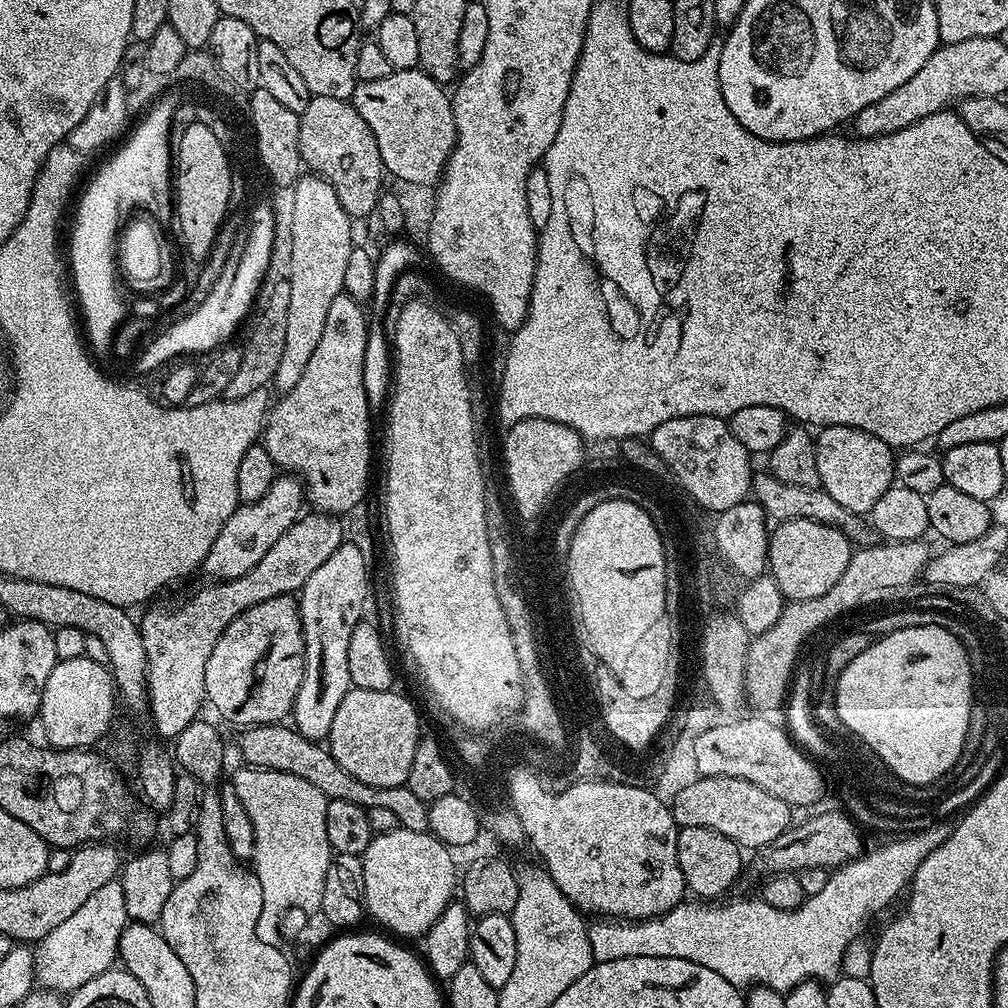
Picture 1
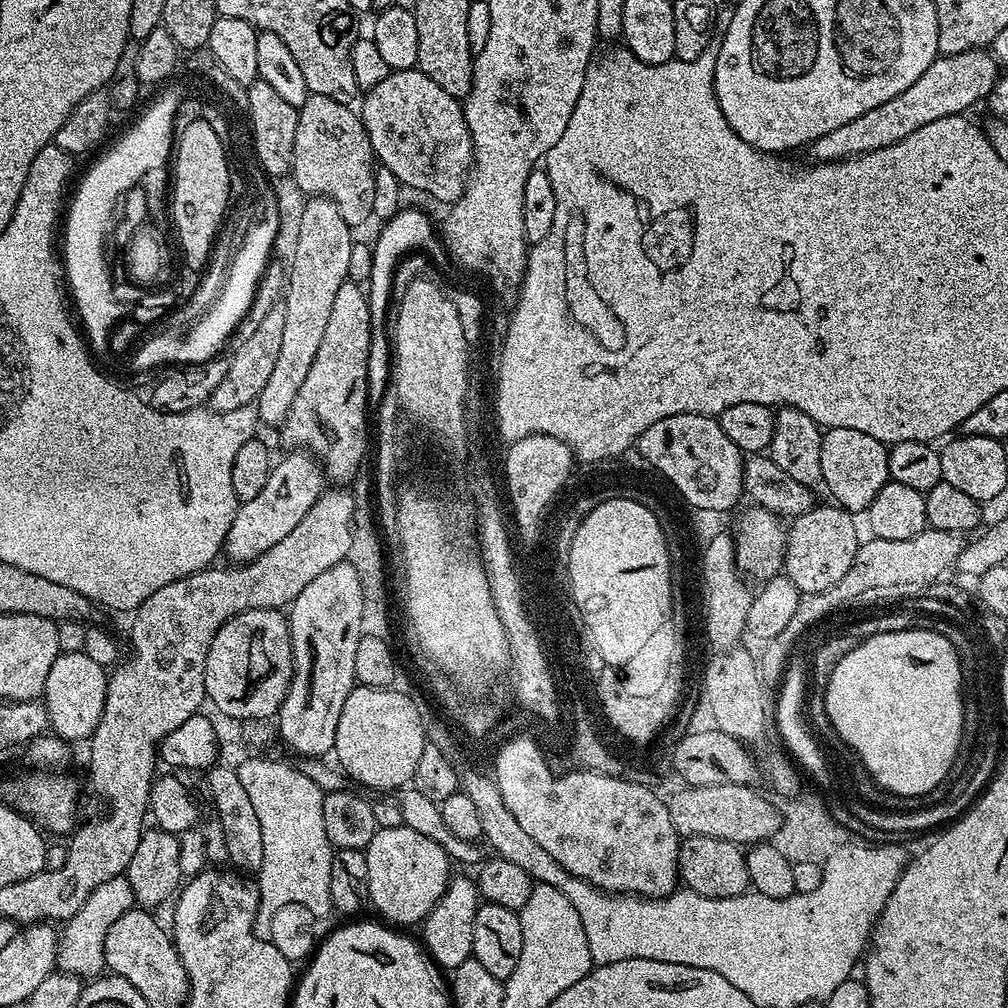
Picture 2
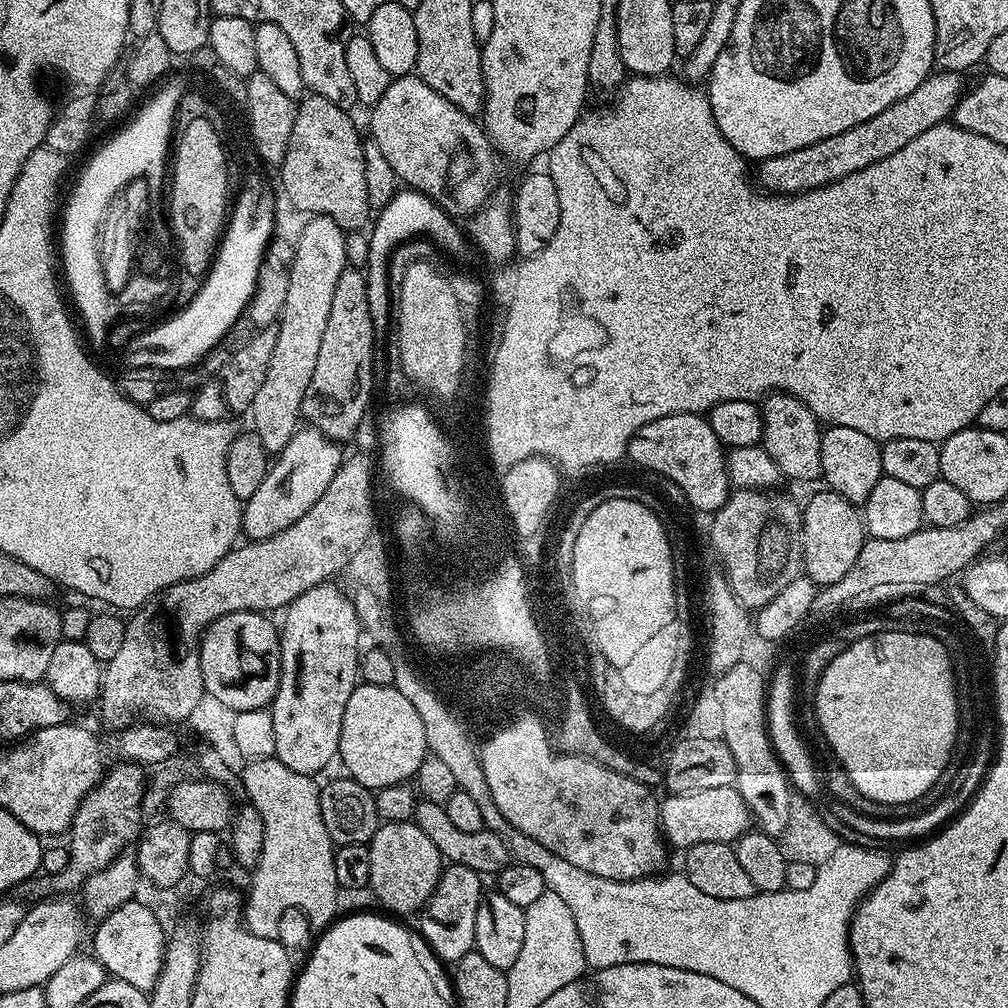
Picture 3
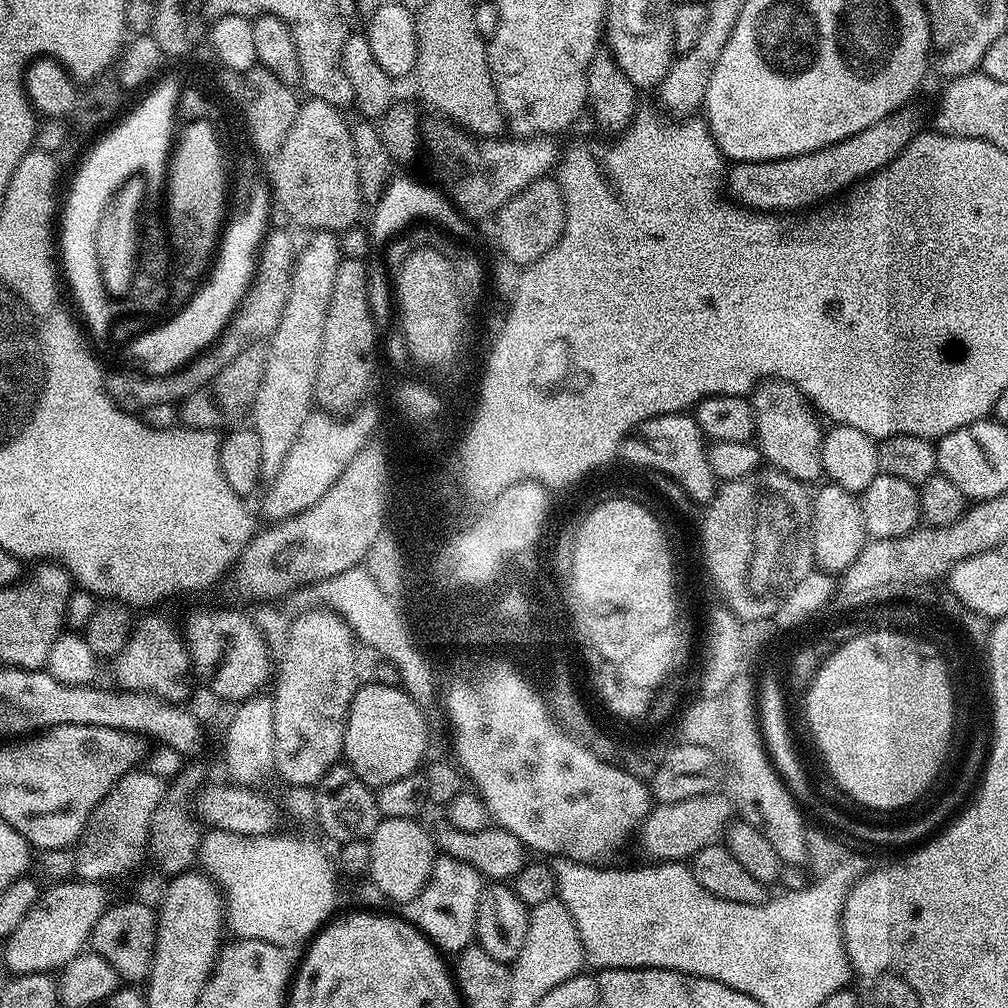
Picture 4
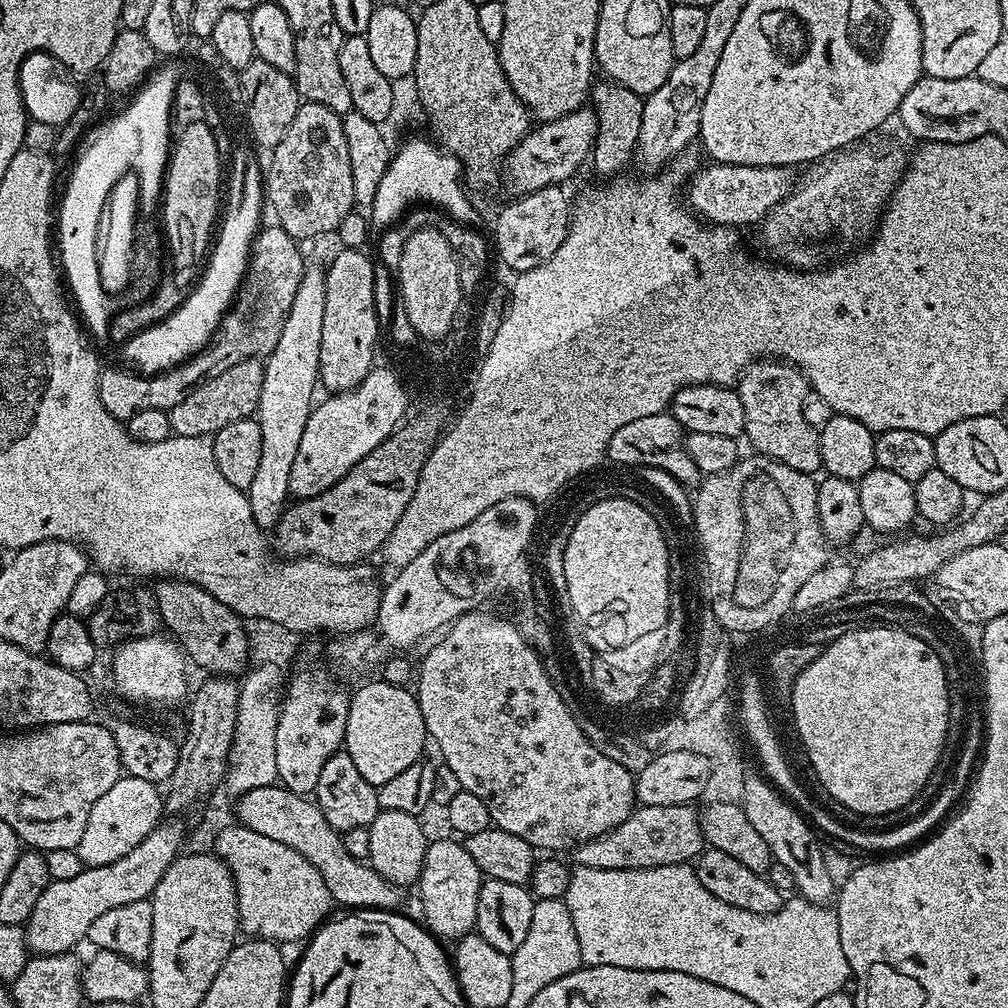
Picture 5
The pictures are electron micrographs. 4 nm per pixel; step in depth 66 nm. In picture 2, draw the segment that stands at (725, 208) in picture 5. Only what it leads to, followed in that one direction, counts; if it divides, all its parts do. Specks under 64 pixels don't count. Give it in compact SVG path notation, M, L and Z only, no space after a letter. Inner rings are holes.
M971 48L962 54L949 56L937 55L930 66L926 66L926 74L906 86L902 94L890 98L890 102L882 102L882 106L874 106L874 110L866 110L862 118L853 118L846 126L838 126L838 130L830 130L830 134L822 134L810 146L811 159L816 162L829 160L847 160L882 150L886 146L894 146L894 142L902 142L906 134L914 134L914 130L922 130L926 122L934 122L938 118L959 116L967 113L971 104L987 101L998 79L998 65L991 51Z

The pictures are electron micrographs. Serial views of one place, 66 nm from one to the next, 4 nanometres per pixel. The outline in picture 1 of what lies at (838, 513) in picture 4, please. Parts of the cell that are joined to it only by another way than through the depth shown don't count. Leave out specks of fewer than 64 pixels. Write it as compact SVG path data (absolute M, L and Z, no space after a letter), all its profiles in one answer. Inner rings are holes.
M798 518L797 520L779 521L771 529L768 538L768 563L767 571L772 576L774 582L778 582L778 590L789 601L809 600L818 598L846 574L846 566L850 562L854 551L853 541L846 533L834 526L826 526L822 522L814 522L810 518Z

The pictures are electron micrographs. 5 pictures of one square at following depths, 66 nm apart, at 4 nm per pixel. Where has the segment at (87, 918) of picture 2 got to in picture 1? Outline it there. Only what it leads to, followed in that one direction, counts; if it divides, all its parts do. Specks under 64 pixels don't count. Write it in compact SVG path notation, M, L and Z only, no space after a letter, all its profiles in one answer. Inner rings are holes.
M119 879L106 882L106 886L86 898L85 904L71 918L66 918L62 926L50 930L50 934L35 945L36 984L51 992L71 994L90 982L90 978L98 978L98 974L109 971L117 963L120 935L129 923L126 894L122 894Z

